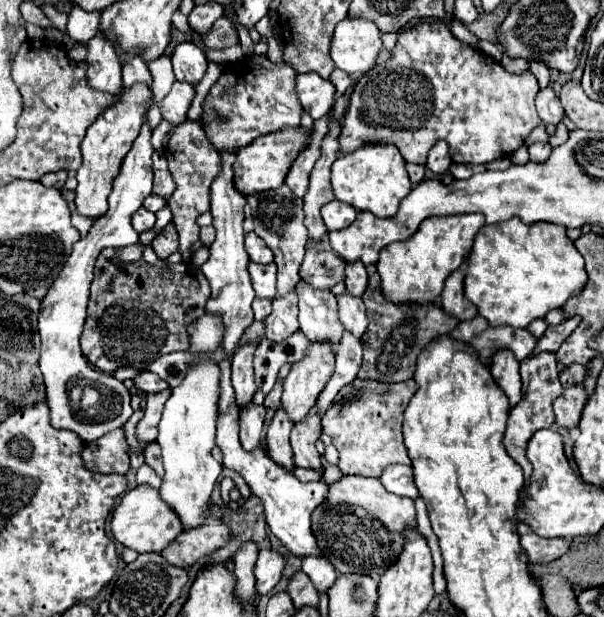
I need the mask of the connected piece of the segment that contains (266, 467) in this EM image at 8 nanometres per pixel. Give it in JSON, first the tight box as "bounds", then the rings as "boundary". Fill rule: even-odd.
{"bounds":[217,358,327,558],"boundary":[[[229,358],[219,362],[221,366],[221,398],[219,398],[219,422],[217,422],[217,446],[223,452],[223,466],[235,470],[243,476],[243,480],[249,484],[251,492],[257,494],[263,500],[265,516],[271,532],[279,538],[279,542],[285,546],[287,552],[291,552],[297,558],[315,556],[323,558],[323,552],[317,546],[317,540],[311,530],[311,512],[315,506],[323,504],[327,500],[327,484],[325,482],[301,482],[293,474],[285,472],[281,466],[277,466],[263,448],[257,448],[253,452],[245,452],[239,444],[239,410],[235,408],[235,394],[231,386],[231,364]]]}

